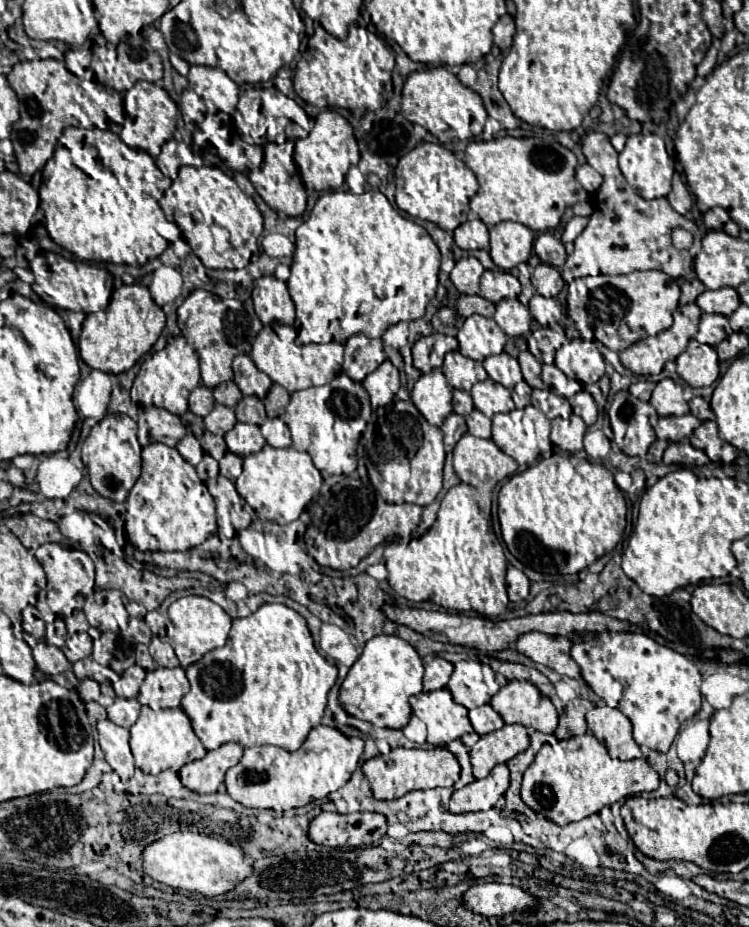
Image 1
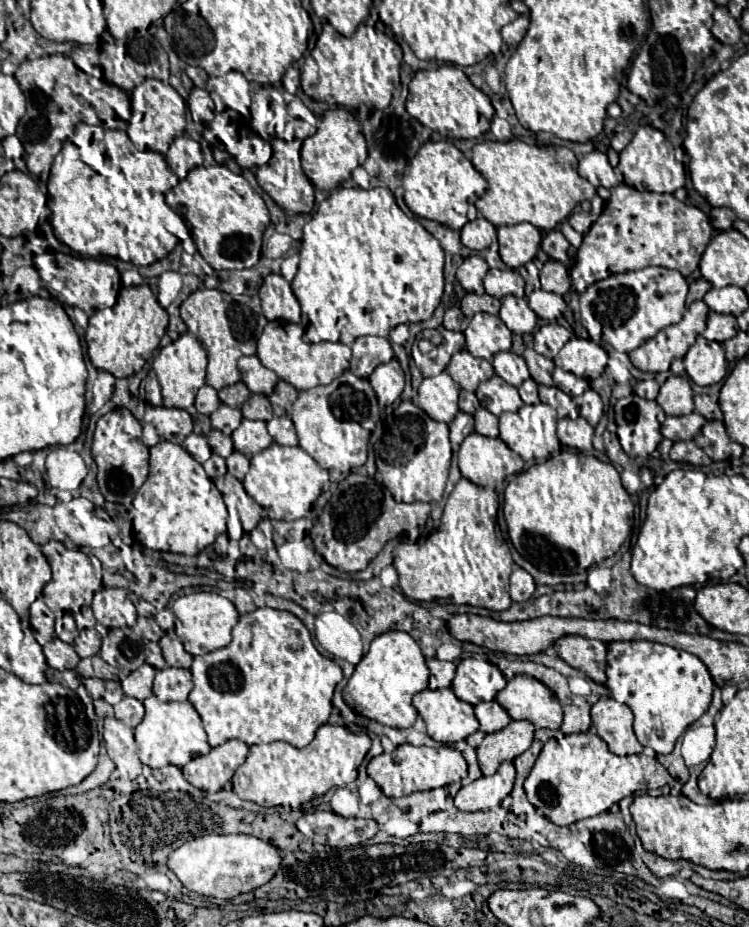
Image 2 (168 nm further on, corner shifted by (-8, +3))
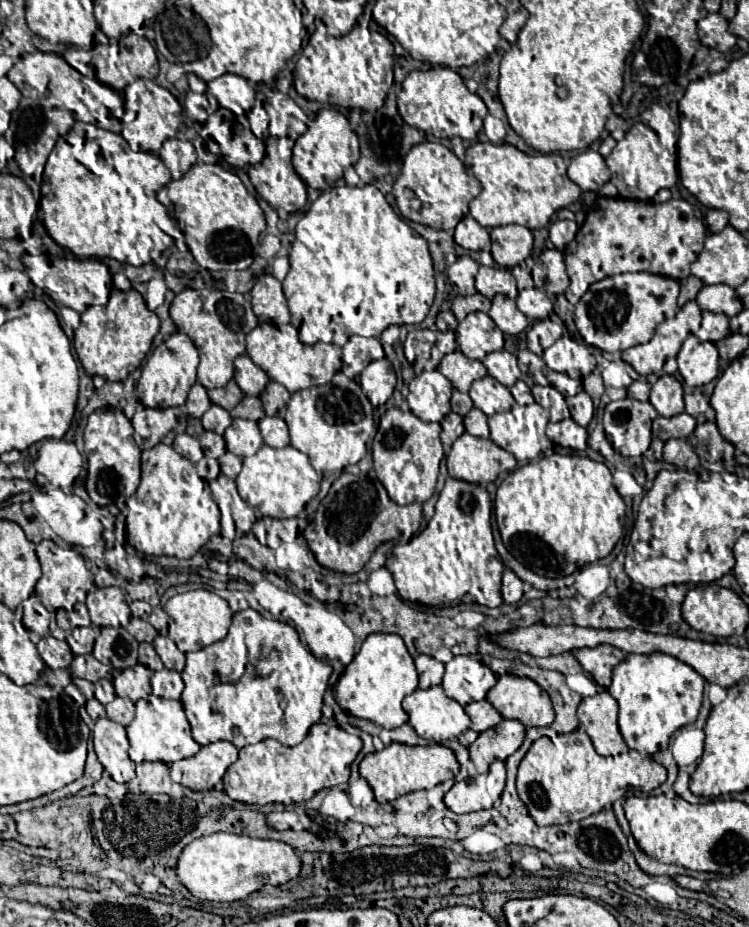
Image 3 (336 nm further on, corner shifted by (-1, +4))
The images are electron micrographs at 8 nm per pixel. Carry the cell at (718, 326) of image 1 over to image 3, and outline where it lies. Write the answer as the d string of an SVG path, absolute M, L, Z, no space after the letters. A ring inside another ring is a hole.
M703 311L701 329L697 331L697 337L699 337L701 341L717 343L717 341L725 339L729 333L731 333L731 331L729 331L729 317L727 317L727 315Z

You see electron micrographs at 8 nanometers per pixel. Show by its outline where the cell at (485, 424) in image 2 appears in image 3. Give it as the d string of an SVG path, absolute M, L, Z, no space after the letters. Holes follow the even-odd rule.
M471 409L467 415L465 415L465 431L475 435L475 437L481 437L481 439L489 439L489 427L487 427L487 415L479 409Z

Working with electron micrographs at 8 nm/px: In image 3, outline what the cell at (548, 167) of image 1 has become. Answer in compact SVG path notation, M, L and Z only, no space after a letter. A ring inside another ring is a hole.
M475 143L467 149L463 163L467 173L475 175L483 187L483 191L469 203L469 213L487 229L509 223L517 223L527 229L543 229L559 209L569 207L583 195L579 185L567 177L567 165L557 153L525 155L507 143Z

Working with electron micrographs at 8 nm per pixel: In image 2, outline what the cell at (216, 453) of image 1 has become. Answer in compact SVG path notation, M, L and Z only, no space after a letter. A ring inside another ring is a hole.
M210 430L210 434L206 436L208 438L208 444L212 448L214 454L222 456L222 458L228 458L232 452L234 452L234 446L232 446L232 438L218 432L218 430Z

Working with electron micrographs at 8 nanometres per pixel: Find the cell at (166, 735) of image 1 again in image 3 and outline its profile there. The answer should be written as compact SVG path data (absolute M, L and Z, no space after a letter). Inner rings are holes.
M149 695L135 703L135 719L127 725L127 737L131 743L129 757L135 763L141 763L141 761L173 763L179 759L193 757L201 749L201 745L195 743L195 739L191 737L191 727L185 717L181 701L161 699L155 695Z

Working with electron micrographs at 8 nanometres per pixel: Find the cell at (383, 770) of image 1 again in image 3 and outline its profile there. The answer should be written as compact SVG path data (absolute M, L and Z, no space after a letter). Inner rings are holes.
M391 743L383 751L365 755L363 761L359 763L359 771L361 771L361 777L371 785L375 799L379 803L389 803L405 793L431 789L437 783L453 779L459 773L459 763L453 751L439 743L425 745L425 747L409 747L403 743Z

